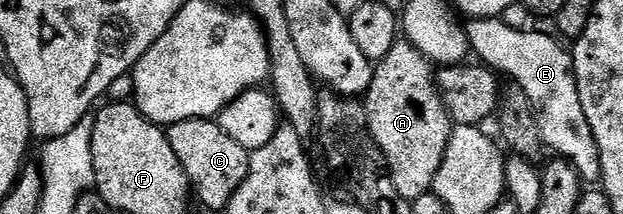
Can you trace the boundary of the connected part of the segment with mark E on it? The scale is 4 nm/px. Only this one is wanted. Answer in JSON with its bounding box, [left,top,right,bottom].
[465,17,600,182]

